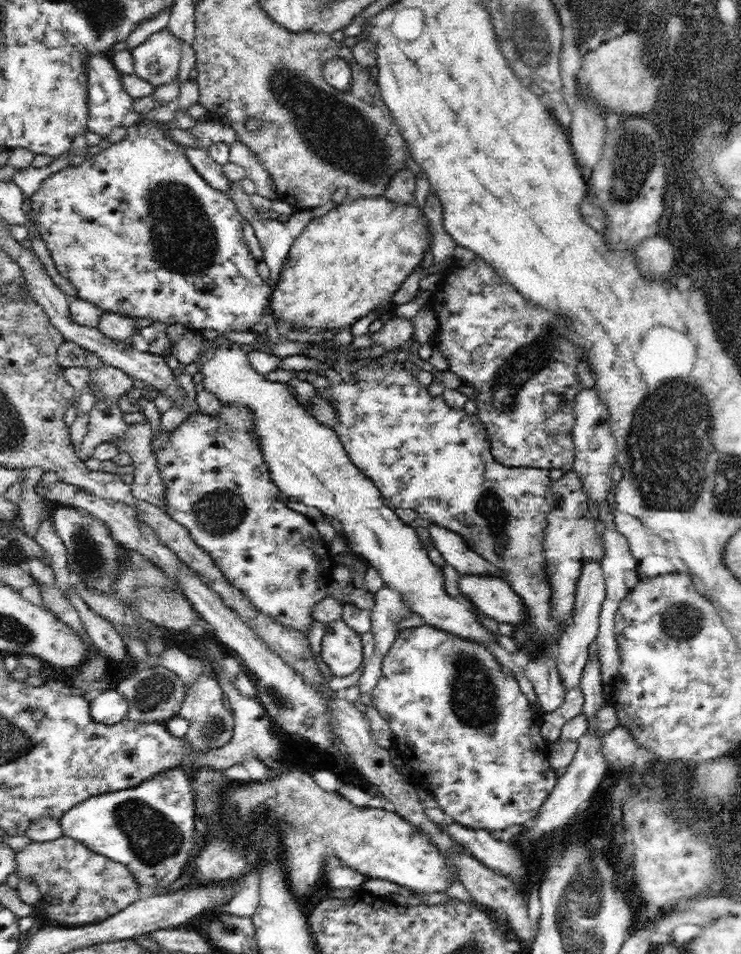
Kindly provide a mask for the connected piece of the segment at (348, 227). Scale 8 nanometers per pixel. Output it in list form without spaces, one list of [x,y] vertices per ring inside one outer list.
[[[374,194],[372,196],[356,196],[354,200],[346,199],[344,202],[332,207],[326,214],[313,218],[306,225],[302,234],[297,236],[292,243],[288,258],[286,258],[284,263],[282,276],[273,290],[274,294],[272,294],[272,297],[274,297],[274,300],[272,300],[272,308],[278,320],[290,323],[296,328],[305,327],[310,332],[332,331],[333,329],[350,327],[359,318],[374,311],[384,299],[389,296],[392,297],[397,290],[400,290],[402,284],[405,283],[404,278],[408,279],[414,271],[421,268],[421,262],[424,260],[426,252],[430,252],[433,247],[433,234],[430,232],[429,224],[427,223],[427,218],[424,218],[424,214],[425,212],[422,211],[422,208],[413,201],[390,200],[385,194],[382,196]]]

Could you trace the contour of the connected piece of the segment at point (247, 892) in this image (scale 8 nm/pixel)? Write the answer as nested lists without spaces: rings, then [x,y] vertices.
[[[254,866],[246,868],[243,883],[236,891],[226,909],[238,916],[253,916],[259,905],[258,871]]]

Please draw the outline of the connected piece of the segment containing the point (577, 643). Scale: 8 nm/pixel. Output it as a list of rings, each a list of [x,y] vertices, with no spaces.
[[[586,564],[584,574],[581,576],[577,586],[577,599],[572,614],[572,622],[564,626],[562,637],[558,640],[557,669],[560,675],[560,682],[564,691],[579,686],[584,667],[590,656],[590,646],[597,642],[599,634],[599,614],[605,599],[607,586],[605,576],[598,564]]]

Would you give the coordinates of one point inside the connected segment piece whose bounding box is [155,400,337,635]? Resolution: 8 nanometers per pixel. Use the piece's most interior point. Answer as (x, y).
(217, 484)

